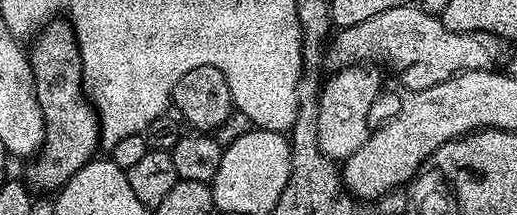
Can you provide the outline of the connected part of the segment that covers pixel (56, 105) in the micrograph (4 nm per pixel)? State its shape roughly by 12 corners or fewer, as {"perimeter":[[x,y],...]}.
{"perimeter":[[69,22],[28,47],[46,140],[28,183],[54,193],[95,158],[100,120]]}

